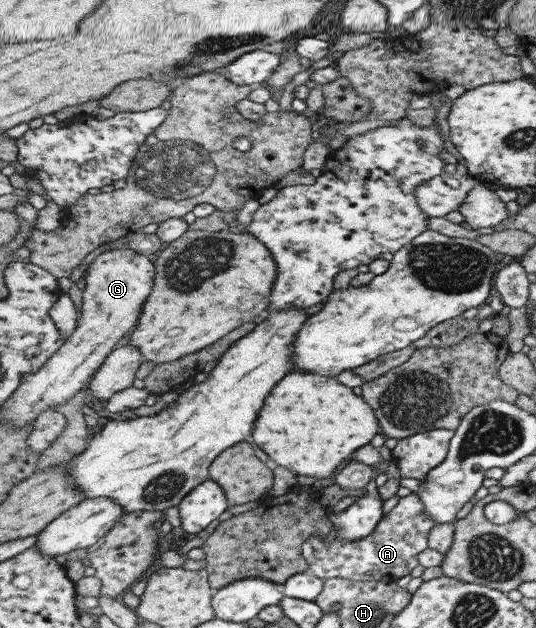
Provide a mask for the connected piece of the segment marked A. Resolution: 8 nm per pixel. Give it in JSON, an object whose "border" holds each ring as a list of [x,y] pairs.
{"border":[[[410,493],[399,499],[396,506],[381,518],[381,522],[377,524],[375,532],[369,534],[367,538],[355,540],[355,542],[349,542],[349,540],[345,541],[344,539],[337,540],[337,538],[335,538],[331,544],[327,544],[324,540],[325,536],[313,534],[313,536],[309,536],[309,538],[305,540],[305,544],[303,544],[303,554],[309,563],[309,571],[323,580],[339,577],[356,581],[393,583],[399,580],[399,578],[411,574],[413,568],[419,566],[419,556],[429,548],[429,535],[431,535],[431,529],[433,529],[435,525],[437,525],[437,522],[431,520],[431,518],[424,513],[421,498],[419,498],[416,493]]]}

